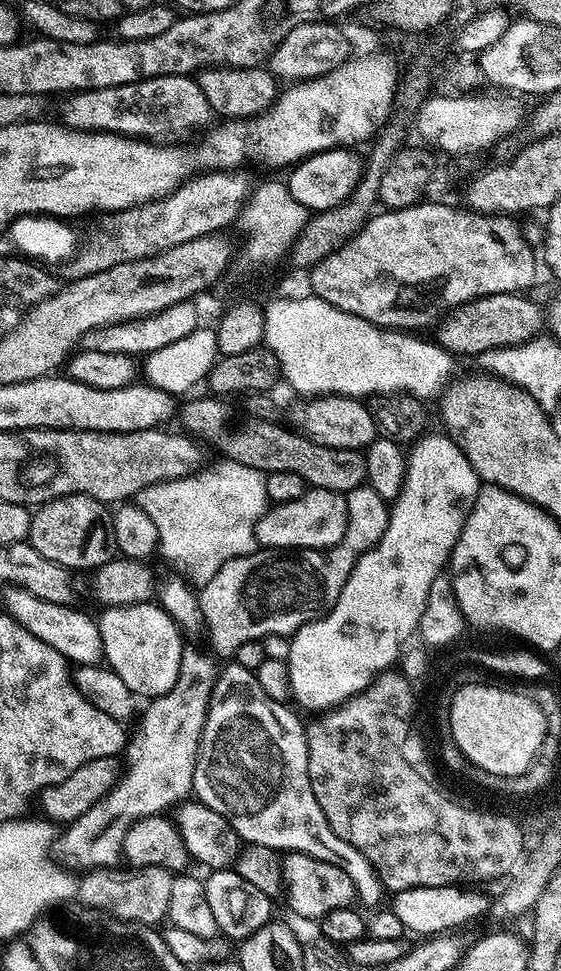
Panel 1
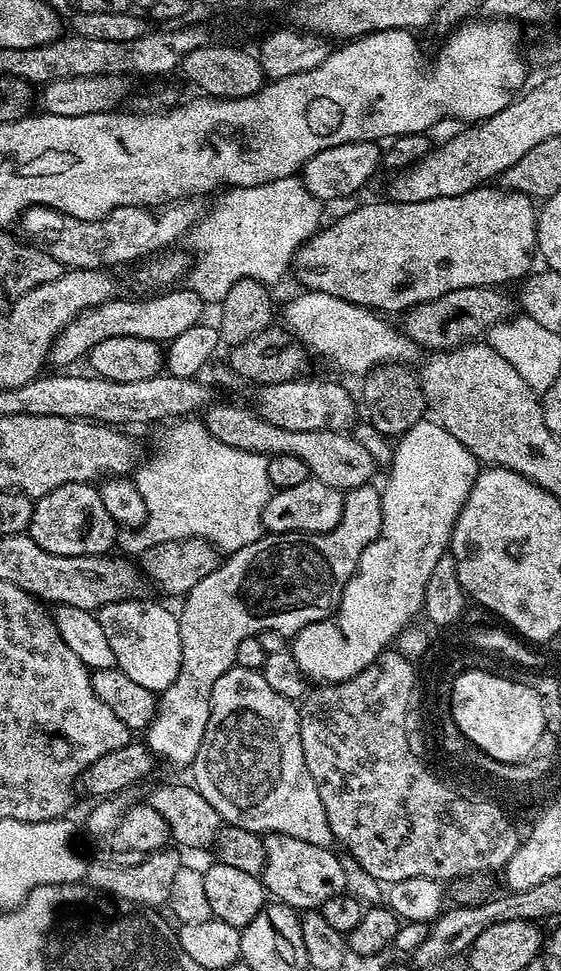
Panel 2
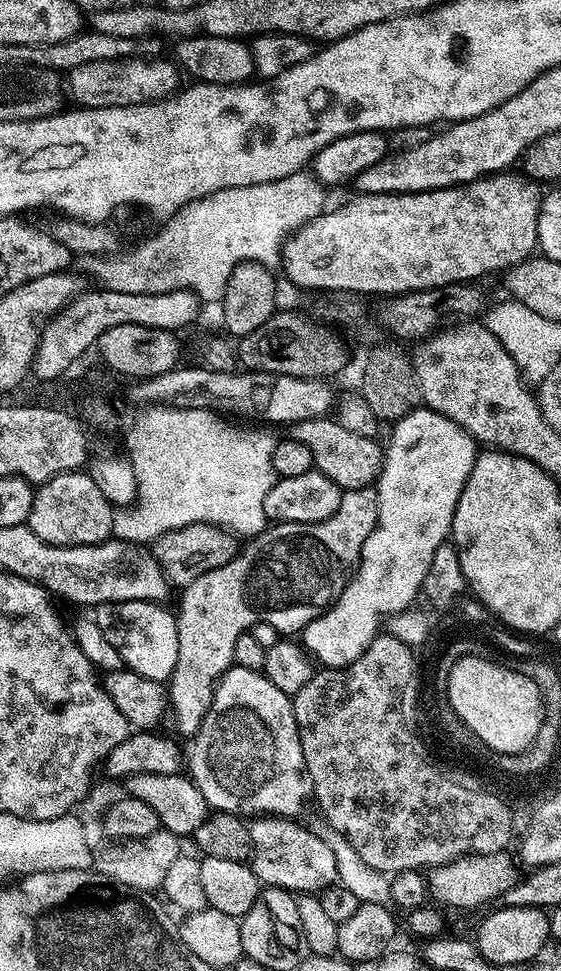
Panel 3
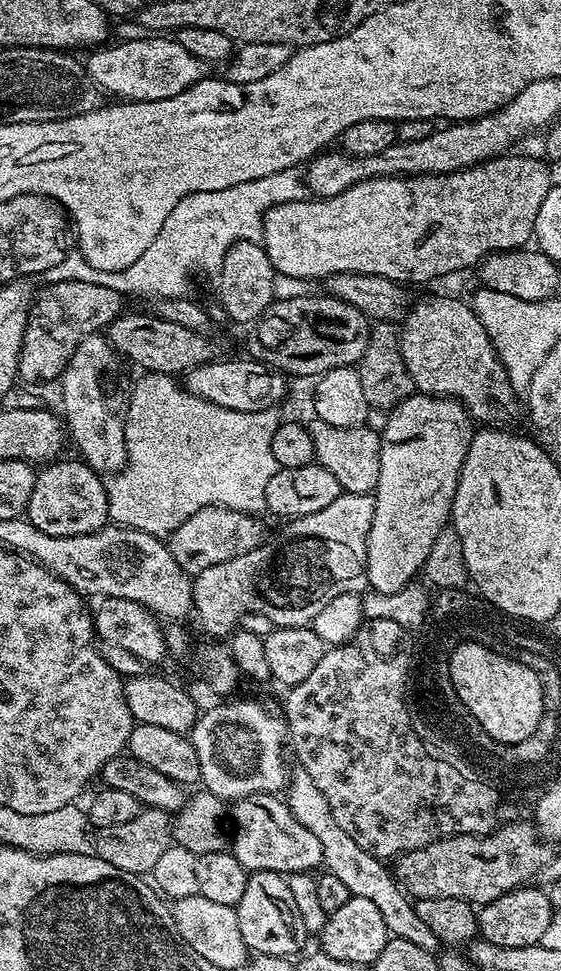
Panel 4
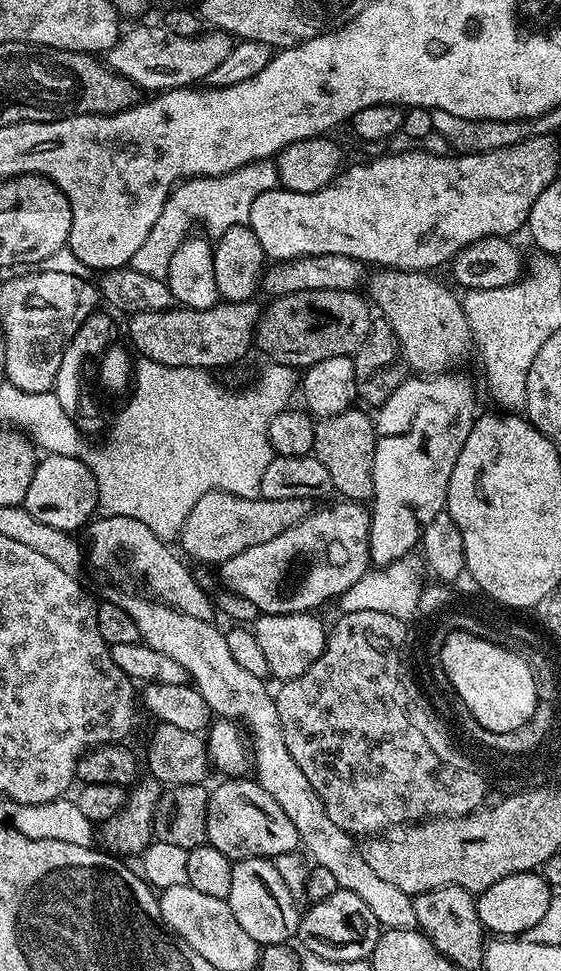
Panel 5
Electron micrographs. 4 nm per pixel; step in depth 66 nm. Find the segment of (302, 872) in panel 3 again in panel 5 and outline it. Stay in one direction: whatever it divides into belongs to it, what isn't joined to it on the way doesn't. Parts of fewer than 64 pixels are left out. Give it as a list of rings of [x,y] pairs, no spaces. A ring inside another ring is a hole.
[[[228,778],[225,781],[225,784],[218,785],[216,790],[214,788],[214,795],[208,804],[209,845],[228,856],[232,862],[239,862],[245,858],[275,858],[287,852],[295,852],[301,847],[298,830],[294,830],[294,822],[286,818],[286,810],[282,810],[282,806],[278,806],[278,802],[274,802],[274,798],[270,798],[270,794],[266,794],[266,790],[257,784],[255,779]]]

